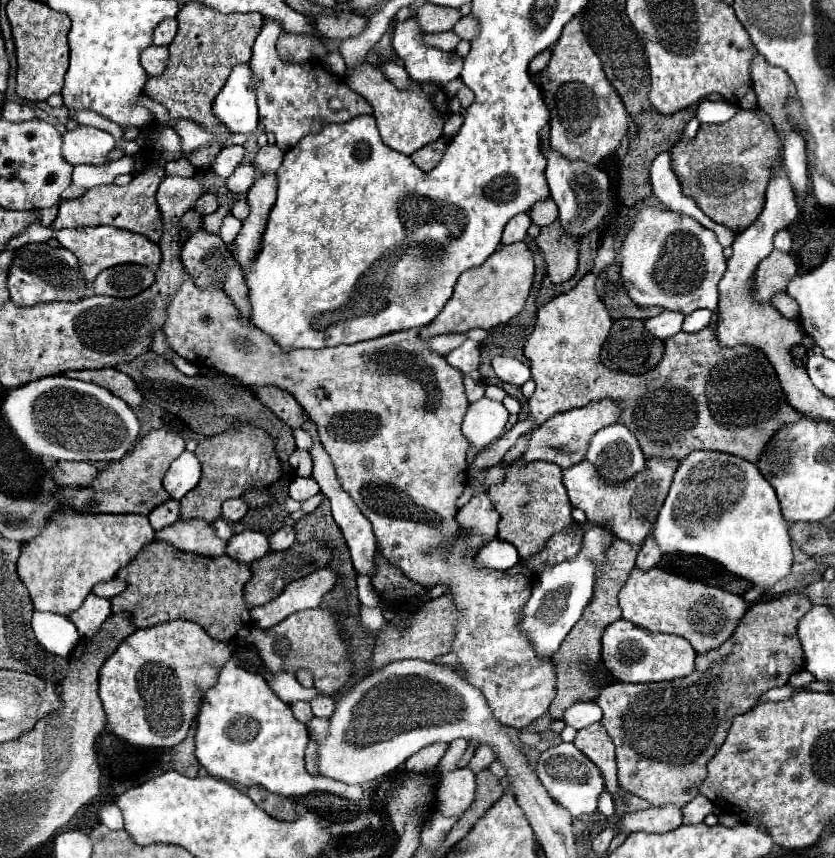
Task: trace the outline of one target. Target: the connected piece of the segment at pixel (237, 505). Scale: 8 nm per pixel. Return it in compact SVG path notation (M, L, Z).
M230 499L230 501L226 501L222 505L222 517L226 521L232 521L232 523L242 521L242 517L246 515L246 511L248 511L248 505L246 505L244 499Z

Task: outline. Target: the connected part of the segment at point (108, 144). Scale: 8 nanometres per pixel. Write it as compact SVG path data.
M78 125L72 131L64 133L62 155L72 165L104 165L108 151L116 145L114 137L108 131Z

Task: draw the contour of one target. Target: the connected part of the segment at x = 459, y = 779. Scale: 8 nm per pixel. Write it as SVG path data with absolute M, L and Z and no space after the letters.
M454 769L440 775L438 783L438 813L444 817L462 817L474 803L476 777L470 769Z

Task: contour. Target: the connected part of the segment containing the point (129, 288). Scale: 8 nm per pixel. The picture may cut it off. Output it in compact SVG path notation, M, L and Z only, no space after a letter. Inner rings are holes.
M116 265L98 275L94 291L98 295L134 297L154 283L156 275L142 265Z

